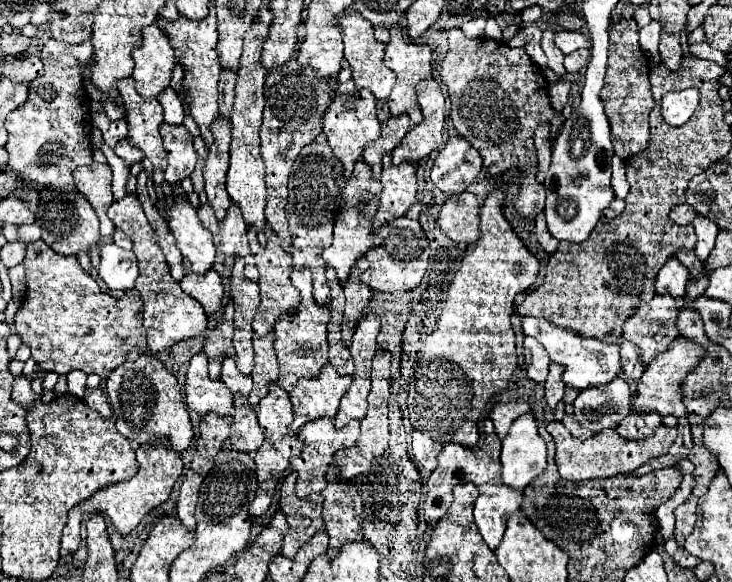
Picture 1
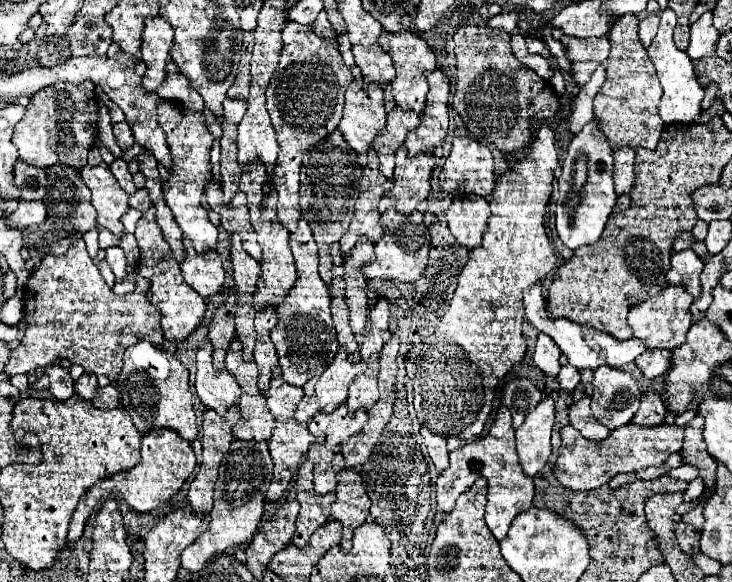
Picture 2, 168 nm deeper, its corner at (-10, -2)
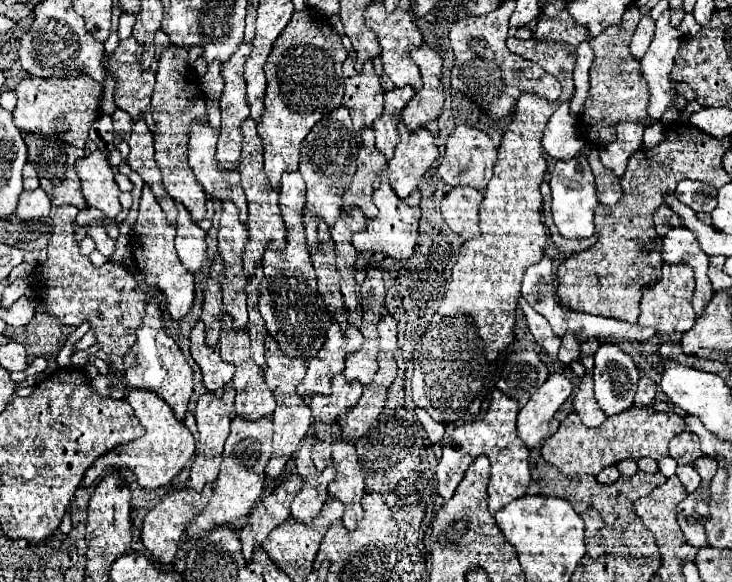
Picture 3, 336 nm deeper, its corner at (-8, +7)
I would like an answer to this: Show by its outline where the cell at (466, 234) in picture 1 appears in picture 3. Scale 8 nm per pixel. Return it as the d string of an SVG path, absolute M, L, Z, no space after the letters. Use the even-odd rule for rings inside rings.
M456 187L448 191L440 203L442 215L450 229L464 239L478 237L478 205L482 193L472 187Z

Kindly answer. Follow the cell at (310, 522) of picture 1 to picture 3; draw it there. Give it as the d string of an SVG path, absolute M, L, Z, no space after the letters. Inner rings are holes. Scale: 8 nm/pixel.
M298 453L296 467L304 479L304 487L292 501L292 517L308 523L318 515L320 507L328 499L328 483L334 477L334 465L330 463L324 471L318 471L310 459L310 453Z

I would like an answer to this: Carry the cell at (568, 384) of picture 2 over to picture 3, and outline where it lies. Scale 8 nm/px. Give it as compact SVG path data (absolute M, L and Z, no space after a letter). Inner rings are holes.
M568 333L562 337L562 345L560 345L560 353L558 359L564 365L570 365L572 361L580 359L580 339L574 333Z

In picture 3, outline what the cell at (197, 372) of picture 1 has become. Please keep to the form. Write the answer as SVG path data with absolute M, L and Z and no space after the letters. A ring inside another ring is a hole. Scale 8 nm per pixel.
M196 321L196 325L190 331L190 353L192 353L192 359L202 369L206 389L212 391L214 395L222 395L224 387L232 381L234 367L220 359L218 345L208 347L204 343L204 323L202 321Z

